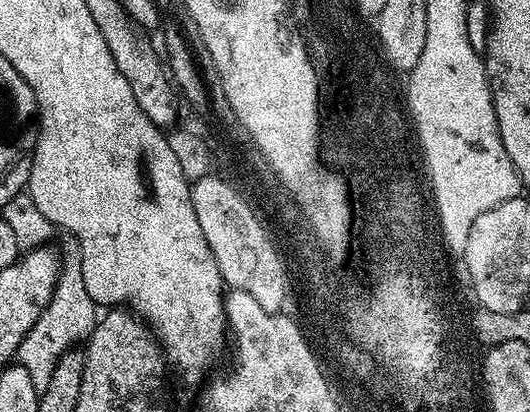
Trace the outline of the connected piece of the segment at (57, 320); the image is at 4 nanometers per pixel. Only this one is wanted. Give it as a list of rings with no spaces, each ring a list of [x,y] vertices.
[[[74,255],[63,262],[53,297],[48,307],[41,313],[40,319],[33,325],[32,331],[21,341],[16,354],[17,362],[28,371],[29,378],[35,386],[45,389],[50,383],[59,359],[65,352],[85,342],[97,322],[98,306],[84,284],[81,258]]]

